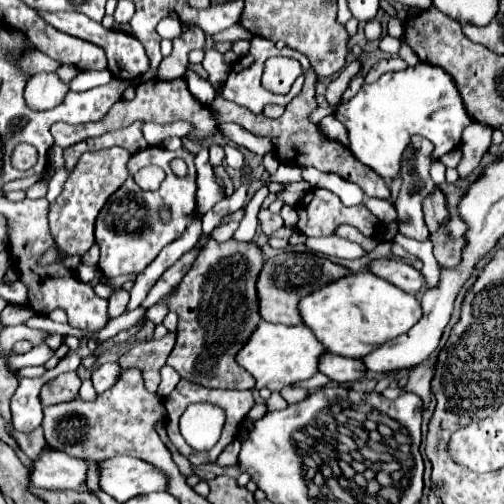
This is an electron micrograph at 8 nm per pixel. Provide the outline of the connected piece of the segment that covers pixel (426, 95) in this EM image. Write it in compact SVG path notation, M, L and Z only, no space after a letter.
M425 62L399 72L387 72L373 84L363 84L345 106L335 110L335 118L347 128L349 150L355 158L391 182L401 174L403 152L413 134L429 138L435 146L433 156L439 160L459 146L461 132L471 122L449 74Z

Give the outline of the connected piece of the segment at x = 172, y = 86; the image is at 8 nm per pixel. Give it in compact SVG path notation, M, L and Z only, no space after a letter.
M153 78L153 80L145 80L137 86L135 90L135 98L131 102L115 102L113 108L107 112L107 116L95 124L85 124L85 126L71 126L71 124L53 124L51 126L51 134L53 134L54 144L61 148L69 148L81 140L87 138L95 138L95 136L103 136L111 130L119 130L125 128L129 124L133 124L135 120L139 122L155 122L155 124L173 124L179 120L185 120L193 126L191 134L187 134L189 140L193 142L203 142L207 138L213 138L219 130L217 130L217 120L215 114L209 106L201 104L189 90L183 78L175 78L175 80L161 80L161 78Z

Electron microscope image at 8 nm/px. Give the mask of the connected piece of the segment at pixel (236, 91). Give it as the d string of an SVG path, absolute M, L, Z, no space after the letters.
M253 38L253 40L251 40L249 56L243 58L241 62L237 62L237 64L231 68L231 74L229 74L227 82L221 86L221 90L219 90L221 98L223 98L223 100L229 100L229 102L235 102L235 104L241 104L241 106L249 108L249 110L255 112L255 114L259 114L265 104L289 104L289 102L301 92L301 86L303 86L303 80L305 80L305 78L299 76L299 80L295 80L295 84L293 84L293 88L291 88L291 92L289 92L287 96L277 96L277 94L273 94L273 92L267 92L267 90L261 86L261 74L263 74L263 64L265 64L265 60L271 58L271 56L289 56L289 58L299 60L301 66L303 66L303 70L309 68L309 60L303 58L301 52L295 52L295 50L291 50L291 48L279 50L279 48L275 46L275 42L271 42L271 40Z

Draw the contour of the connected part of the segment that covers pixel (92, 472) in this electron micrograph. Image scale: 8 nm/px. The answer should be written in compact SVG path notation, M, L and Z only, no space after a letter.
M86 460L85 462L89 466L86 480L87 485L92 491L101 490L101 488L99 488L99 475L97 473L97 463L92 460Z

